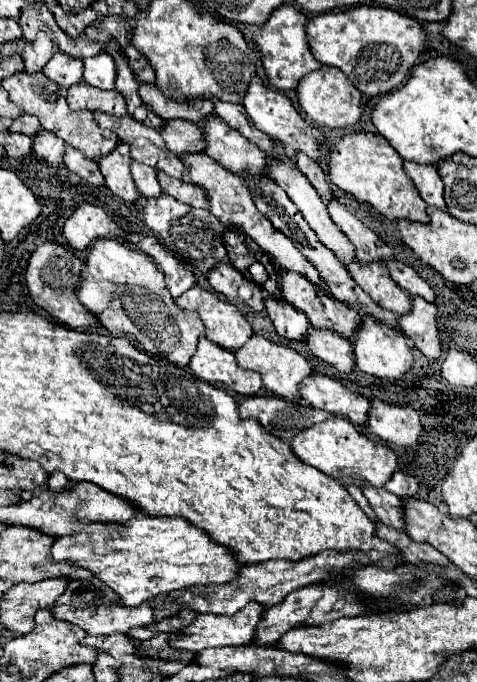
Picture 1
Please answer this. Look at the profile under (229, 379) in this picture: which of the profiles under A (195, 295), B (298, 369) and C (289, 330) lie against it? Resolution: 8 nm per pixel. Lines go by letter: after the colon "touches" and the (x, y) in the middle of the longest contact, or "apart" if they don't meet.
A: touches (217, 343)
B: touches (249, 369)
C: apart

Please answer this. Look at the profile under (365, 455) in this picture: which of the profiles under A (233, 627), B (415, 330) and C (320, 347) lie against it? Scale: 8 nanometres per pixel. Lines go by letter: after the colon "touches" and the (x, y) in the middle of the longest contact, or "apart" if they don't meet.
A: apart
B: apart
C: apart

